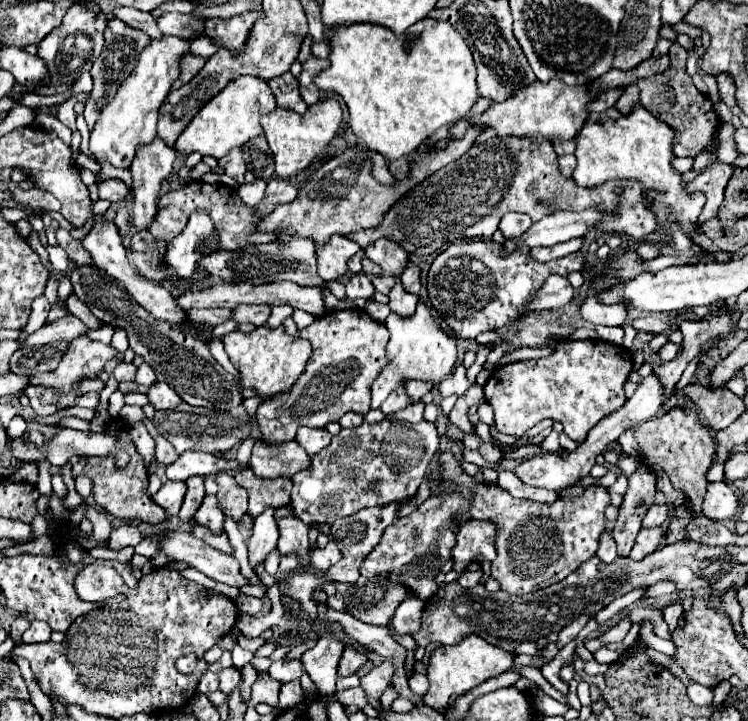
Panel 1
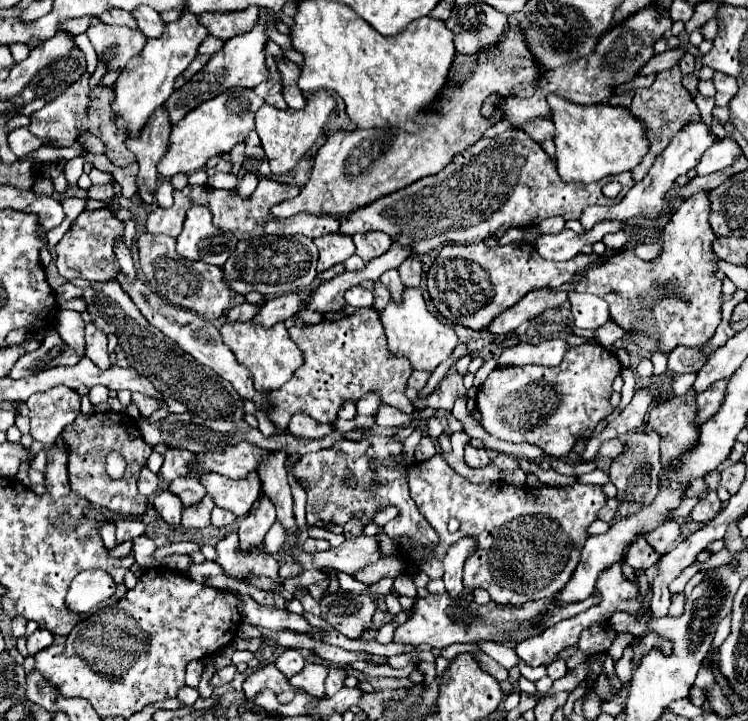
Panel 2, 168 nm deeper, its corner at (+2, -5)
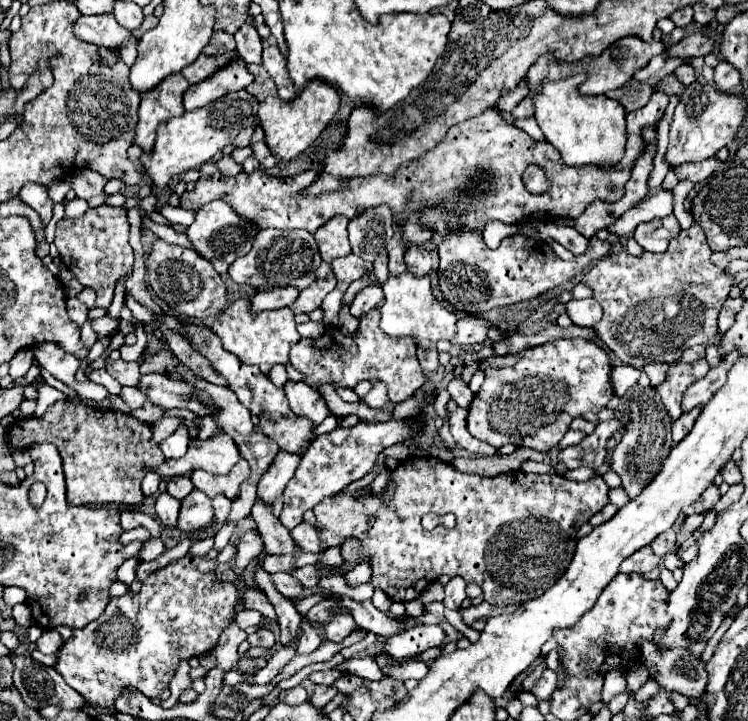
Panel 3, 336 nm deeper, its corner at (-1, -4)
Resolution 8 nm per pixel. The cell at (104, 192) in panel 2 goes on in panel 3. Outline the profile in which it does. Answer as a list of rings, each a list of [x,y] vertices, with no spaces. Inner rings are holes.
[[[77,170],[71,176],[71,188],[75,190],[77,198],[85,198],[85,200],[89,200],[91,196],[105,194],[103,192],[105,184],[107,184],[107,180],[103,180],[101,174],[95,174],[91,170]]]

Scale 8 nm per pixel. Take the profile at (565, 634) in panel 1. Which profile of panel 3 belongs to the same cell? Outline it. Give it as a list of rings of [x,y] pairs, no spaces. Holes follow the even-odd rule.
[[[547,668],[547,670],[541,674],[541,678],[535,682],[535,686],[531,688],[531,694],[533,694],[539,702],[549,700],[549,696],[551,696],[553,690],[555,690],[555,682],[557,682],[557,674]]]

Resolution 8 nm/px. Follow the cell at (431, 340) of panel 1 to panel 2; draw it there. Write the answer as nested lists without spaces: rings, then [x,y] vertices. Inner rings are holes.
[[[406,289],[402,305],[388,303],[386,309],[380,313],[386,339],[388,339],[388,351],[396,357],[406,357],[412,363],[412,369],[428,371],[432,373],[458,345],[458,337],[452,327],[442,325],[426,307],[424,297],[420,289]]]

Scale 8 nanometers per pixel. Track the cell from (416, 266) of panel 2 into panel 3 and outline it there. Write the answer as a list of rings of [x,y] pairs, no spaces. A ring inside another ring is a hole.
[[[409,246],[405,252],[405,264],[407,270],[413,270],[413,274],[429,274],[431,254],[423,246]]]

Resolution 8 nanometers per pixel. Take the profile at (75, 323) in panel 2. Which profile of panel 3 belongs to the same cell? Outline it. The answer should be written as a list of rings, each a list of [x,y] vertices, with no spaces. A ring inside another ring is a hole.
[[[69,298],[67,300],[67,312],[69,312],[69,318],[71,320],[75,320],[77,324],[83,324],[87,320],[89,308],[79,298]]]

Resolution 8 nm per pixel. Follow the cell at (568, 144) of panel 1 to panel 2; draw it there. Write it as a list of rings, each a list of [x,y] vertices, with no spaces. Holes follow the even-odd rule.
[[[536,119],[532,123],[526,123],[524,131],[538,143],[546,139],[554,139],[554,123],[550,119]]]

